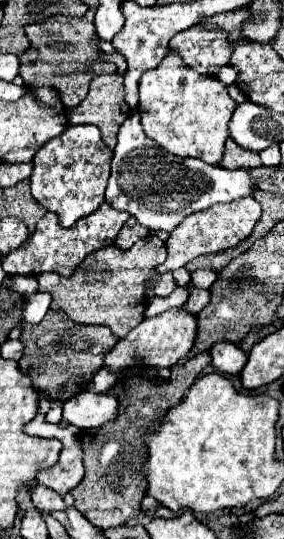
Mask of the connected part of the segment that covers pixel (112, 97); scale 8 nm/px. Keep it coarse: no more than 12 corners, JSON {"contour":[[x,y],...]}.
{"contour":[[98,75],[68,111],[72,125],[96,125],[114,149],[128,115],[124,79]]}

